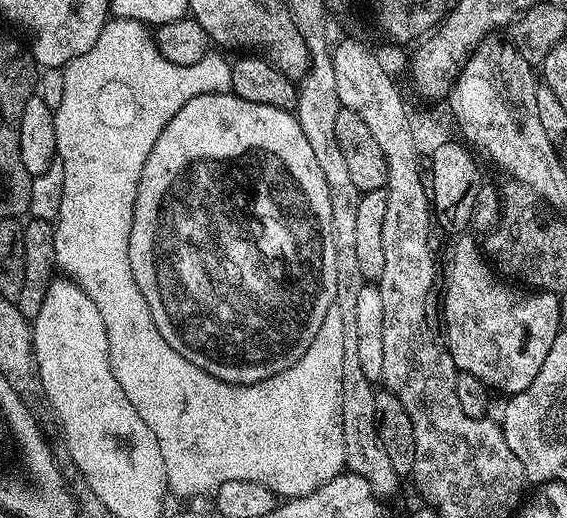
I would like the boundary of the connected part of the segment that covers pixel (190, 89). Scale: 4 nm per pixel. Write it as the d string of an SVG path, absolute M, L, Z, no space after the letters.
M112 17L101 28L101 36L97 36L97 44L93 44L93 48L89 48L89 52L85 52L81 56L77 56L69 65L62 67L63 74L63 95L59 98L59 106L54 107L55 111L55 152L57 155L58 165L63 165L63 195L59 198L59 219L54 219L55 227L55 265L60 271L63 270L68 279L74 282L85 292L85 296L89 296L89 300L93 300L93 304L97 304L97 312L101 312L101 320L105 320L105 332L109 336L109 360L111 361L111 371L113 376L117 376L117 384L121 384L121 392L125 392L125 396L129 400L129 404L133 404L133 408L137 408L137 416L141 416L141 420L145 420L145 424L149 424L149 432L153 432L153 436L157 436L157 445L161 448L161 460L165 460L165 476L167 477L167 489L172 495L176 494L179 498L199 498L202 494L210 495L218 490L221 484L225 484L229 480L249 480L257 484L265 484L273 491L280 499L300 498L309 492L313 492L317 488L321 488L325 484L329 484L329 480L333 480L337 475L344 473L345 470L345 447L344 437L342 435L342 420L341 420L341 363L344 357L344 331L341 317L341 308L333 305L329 308L329 312L325 312L325 320L321 320L321 328L317 328L317 336L313 340L313 344L309 344L309 348L305 348L305 356L301 356L301 360L297 360L297 364L289 364L289 368L285 368L285 372L277 372L273 377L266 378L260 382L254 382L248 386L234 386L231 382L222 382L213 376L209 376L209 372L205 372L201 368L197 368L197 364L189 364L189 360L185 360L185 356L181 356L181 352L173 352L173 348L169 348L167 338L161 336L161 332L157 330L153 324L153 316L149 312L149 304L145 304L145 296L141 296L141 292L137 288L137 280L133 280L133 272L129 268L129 232L133 228L133 220L135 219L135 201L137 200L137 188L141 180L141 168L145 164L145 160L149 160L149 152L153 152L153 144L157 144L157 136L161 136L161 132L165 128L165 124L169 124L169 120L173 120L173 116L177 116L177 112L181 112L181 108L185 108L185 104L189 104L189 100L193 100L202 94L226 94L231 88L231 62L228 59L223 59L222 53L208 52L204 58L197 60L197 64L189 64L188 66L178 66L169 60L165 60L165 56L161 56L161 52L155 47L155 39L152 31L143 23L137 20L125 20L124 18Z

